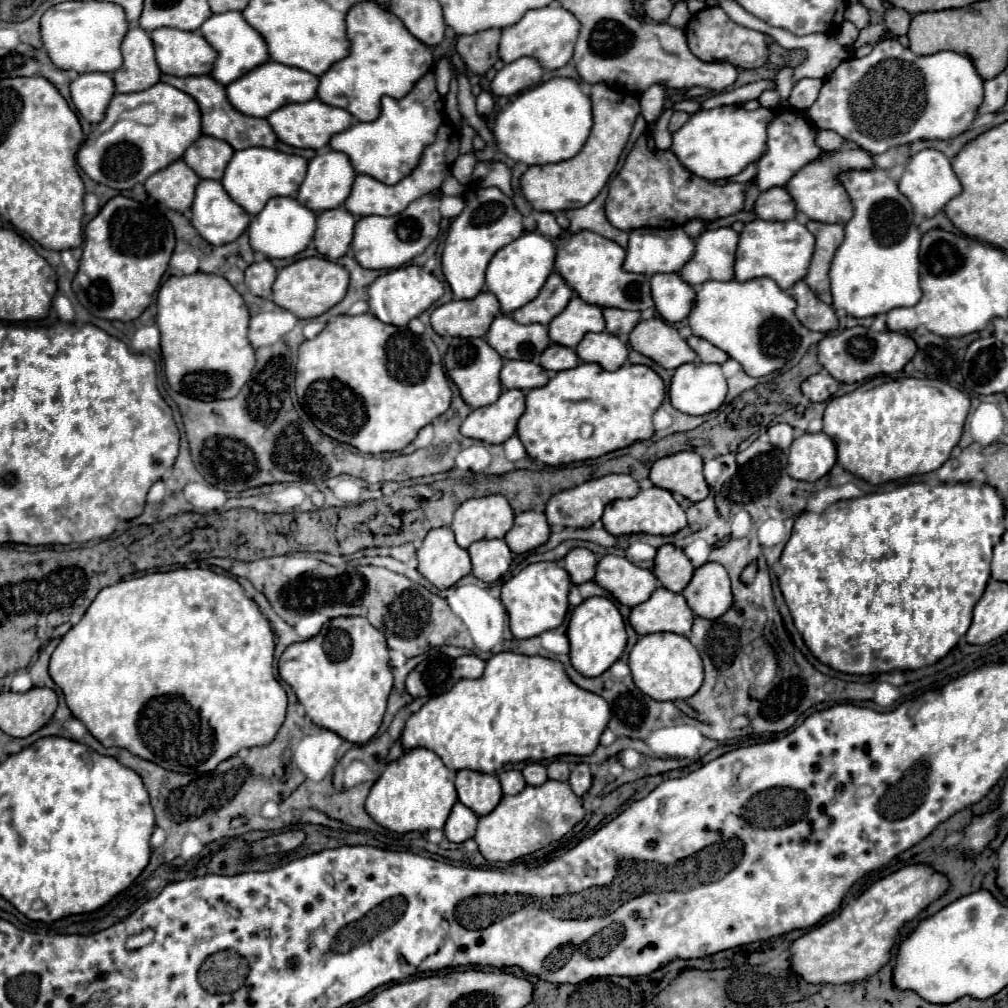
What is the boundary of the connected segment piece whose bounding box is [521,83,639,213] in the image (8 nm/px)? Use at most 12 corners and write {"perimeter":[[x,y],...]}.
{"perimeter":[[597,83],[593,129],[569,161],[529,167],[535,211],[579,209],[601,193],[639,99]]}

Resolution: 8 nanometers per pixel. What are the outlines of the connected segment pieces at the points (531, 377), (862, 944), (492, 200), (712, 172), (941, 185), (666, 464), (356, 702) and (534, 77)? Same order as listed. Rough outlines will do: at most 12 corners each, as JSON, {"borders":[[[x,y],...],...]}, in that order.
{"borders":[[[505,361],[501,385],[529,391],[547,385],[549,371],[533,361]],[[929,865],[873,883],[799,937],[791,969],[851,983],[889,963],[895,937],[949,889]],[[469,187],[443,247],[455,299],[477,297],[493,255],[523,235],[497,187]],[[697,111],[671,151],[703,179],[763,157],[775,111]],[[937,149],[911,157],[899,191],[935,217],[963,189]],[[693,451],[653,463],[655,487],[689,501],[709,495],[703,459]],[[331,619],[289,645],[279,677],[317,727],[379,731],[393,688],[385,637]],[[521,57],[497,71],[491,93],[511,97],[535,87],[543,67]]]}

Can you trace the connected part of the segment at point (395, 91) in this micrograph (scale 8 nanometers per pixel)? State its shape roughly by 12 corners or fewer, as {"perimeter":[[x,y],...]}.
{"perimeter":[[371,1],[347,13],[351,53],[317,97],[375,121],[435,65],[431,47]]}

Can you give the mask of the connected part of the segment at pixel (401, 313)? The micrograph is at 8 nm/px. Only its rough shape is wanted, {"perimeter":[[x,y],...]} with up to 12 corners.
{"perimeter":[[407,265],[369,287],[369,313],[405,327],[443,295],[441,281]]}

